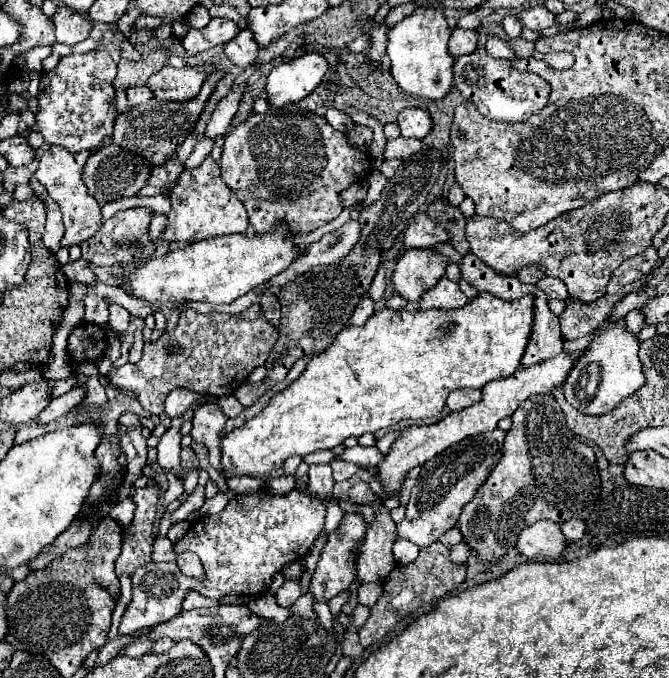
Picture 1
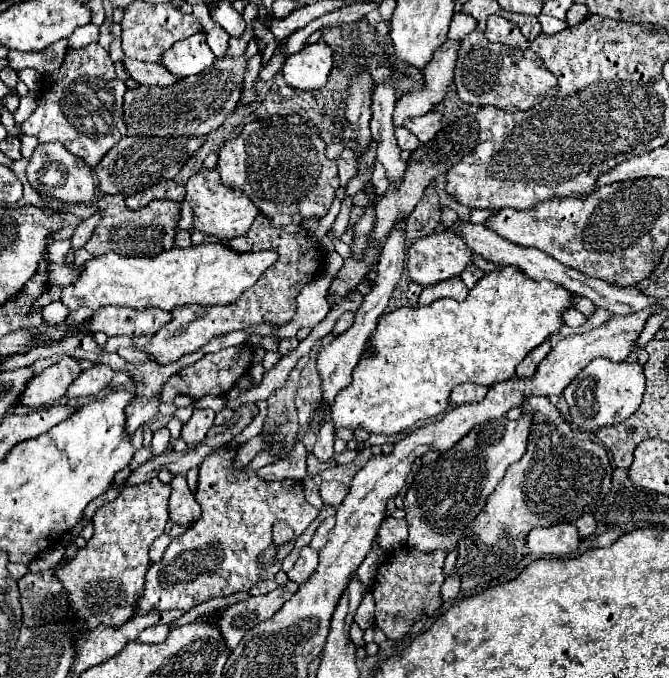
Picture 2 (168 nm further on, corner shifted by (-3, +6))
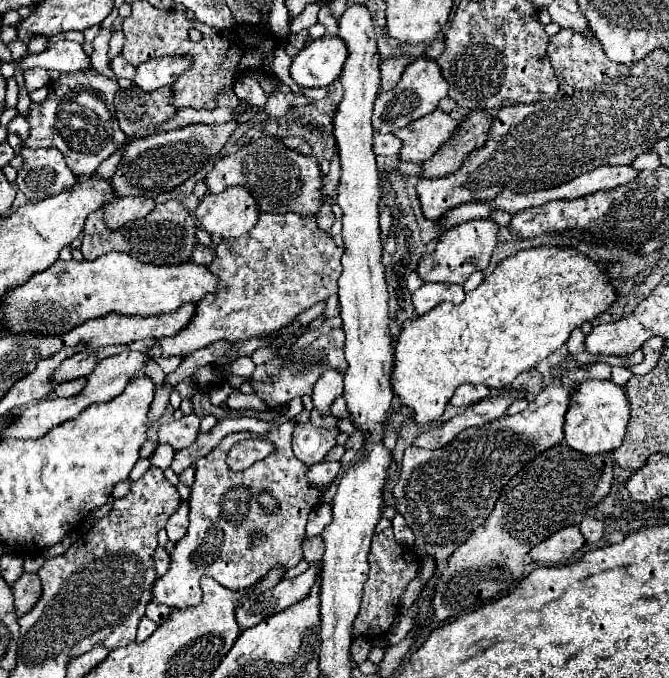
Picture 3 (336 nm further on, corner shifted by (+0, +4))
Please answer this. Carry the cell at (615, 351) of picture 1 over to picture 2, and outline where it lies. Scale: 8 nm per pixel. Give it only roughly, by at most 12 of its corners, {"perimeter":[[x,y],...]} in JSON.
{"perimeter":[[590,362],[564,390],[588,432],[634,414],[646,376],[638,362]]}

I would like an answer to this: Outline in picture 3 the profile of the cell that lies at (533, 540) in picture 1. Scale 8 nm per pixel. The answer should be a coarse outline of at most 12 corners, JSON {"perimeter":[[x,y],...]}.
{"perimeter":[[567,526],[533,548],[539,564],[561,564],[581,550],[579,526]]}

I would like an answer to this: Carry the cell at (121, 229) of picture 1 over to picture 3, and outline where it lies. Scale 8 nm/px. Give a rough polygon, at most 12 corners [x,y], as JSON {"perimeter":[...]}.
{"perimeter":[[177,200],[109,232],[99,212],[85,222],[81,252],[125,252],[175,266],[197,246],[191,212]]}

